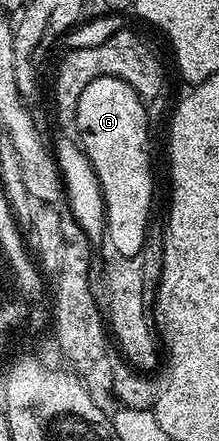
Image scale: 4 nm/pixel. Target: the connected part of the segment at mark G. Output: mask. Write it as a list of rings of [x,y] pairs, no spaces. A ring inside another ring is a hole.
[[[99,77],[94,83],[86,83],[82,95],[78,95],[75,132],[80,133],[78,144],[94,167],[100,190],[104,196],[104,220],[106,241],[119,252],[137,254],[146,240],[150,226],[148,216],[152,213],[152,153],[148,150],[148,113],[145,102],[126,83],[117,77]]]

